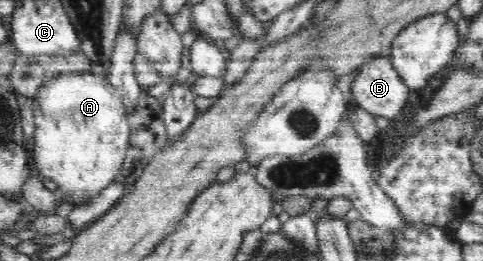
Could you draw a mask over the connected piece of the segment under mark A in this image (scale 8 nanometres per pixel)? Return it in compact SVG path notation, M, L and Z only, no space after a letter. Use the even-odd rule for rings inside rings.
M75 72L45 81L33 100L35 145L30 154L30 164L36 174L49 177L58 185L56 192L59 199L86 204L113 183L130 147L128 113L121 98L109 83L88 72Z

